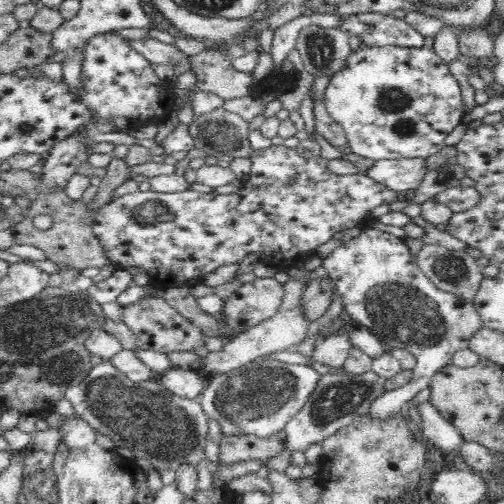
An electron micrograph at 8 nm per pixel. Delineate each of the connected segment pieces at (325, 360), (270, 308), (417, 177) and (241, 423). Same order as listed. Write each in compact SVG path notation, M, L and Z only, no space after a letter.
M340 332L327 336L322 342L315 344L313 360L332 368L340 368L345 364L353 348L349 332Z
M256 277L253 282L241 284L226 300L220 320L235 337L246 330L273 318L282 306L283 284L272 278Z
M399 158L376 161L366 175L376 183L407 196L420 188L428 172L426 158Z
M252 360L229 374L222 373L207 380L205 389L197 398L209 419L218 422L223 435L230 437L256 436L270 438L280 432L308 402L321 379L312 365L289 364L281 361Z

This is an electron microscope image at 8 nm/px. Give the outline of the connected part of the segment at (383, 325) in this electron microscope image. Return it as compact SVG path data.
M370 224L366 226L366 232L362 232L362 236L350 240L346 246L334 250L334 253L324 259L323 267L333 281L334 289L343 298L343 314L350 318L357 328L370 330L389 349L393 347L404 349L416 357L417 363L413 368L412 380L396 390L385 390L371 402L366 415L370 419L380 419L380 423L389 422L390 419L400 415L402 406L428 388L434 375L451 364L454 354L469 348L470 339L483 326L475 304L466 301L464 297L438 288L415 263L415 258L410 254L405 242L388 232L376 230Z

